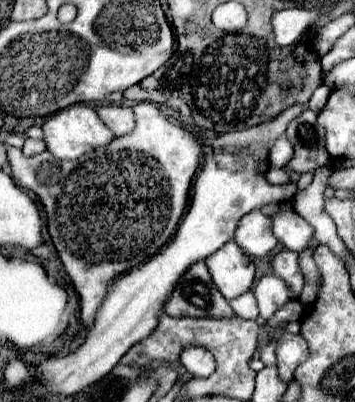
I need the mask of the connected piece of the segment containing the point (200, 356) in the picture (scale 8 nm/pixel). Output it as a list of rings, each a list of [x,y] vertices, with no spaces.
[[[202,347],[184,349],[180,355],[180,363],[186,367],[188,373],[196,377],[208,377],[210,373],[214,373],[214,367],[216,367],[214,355]]]

